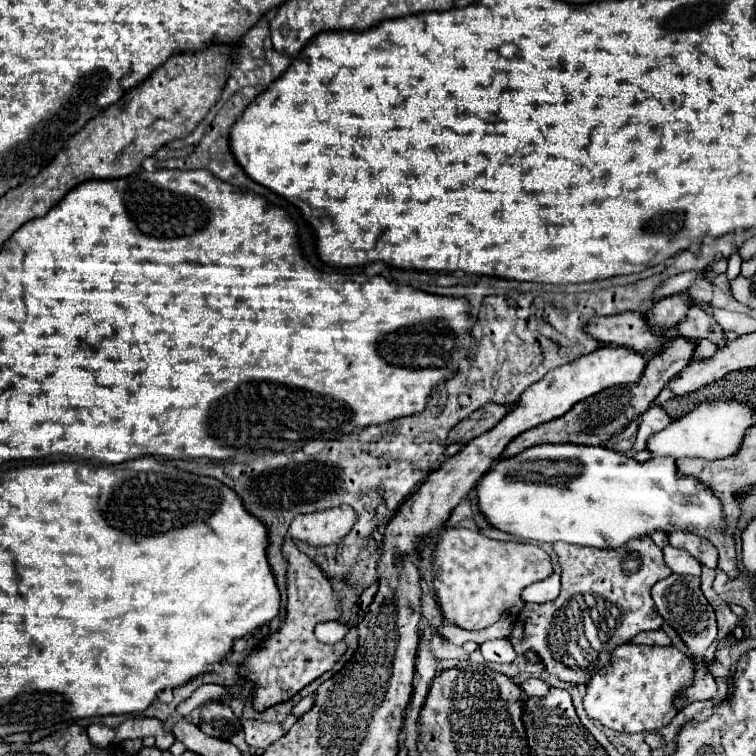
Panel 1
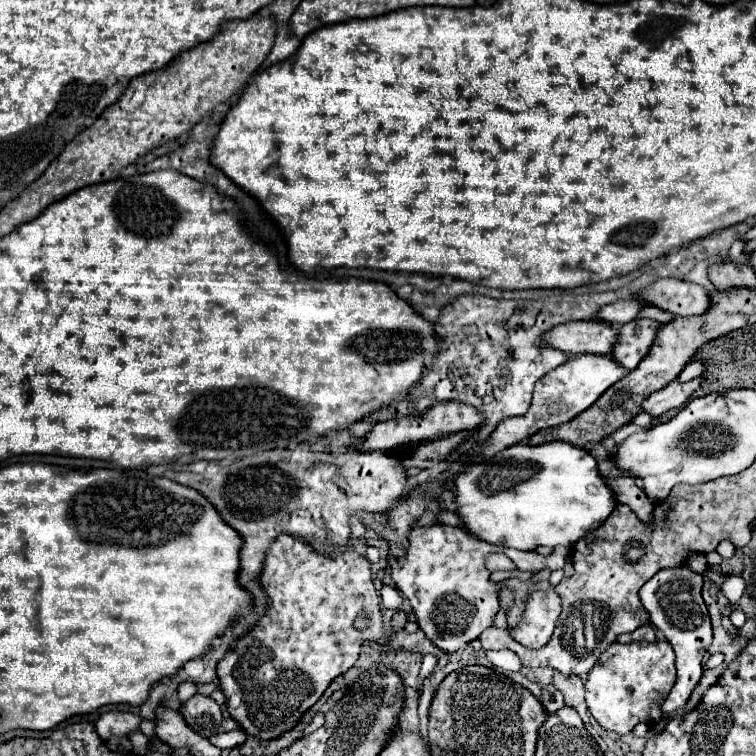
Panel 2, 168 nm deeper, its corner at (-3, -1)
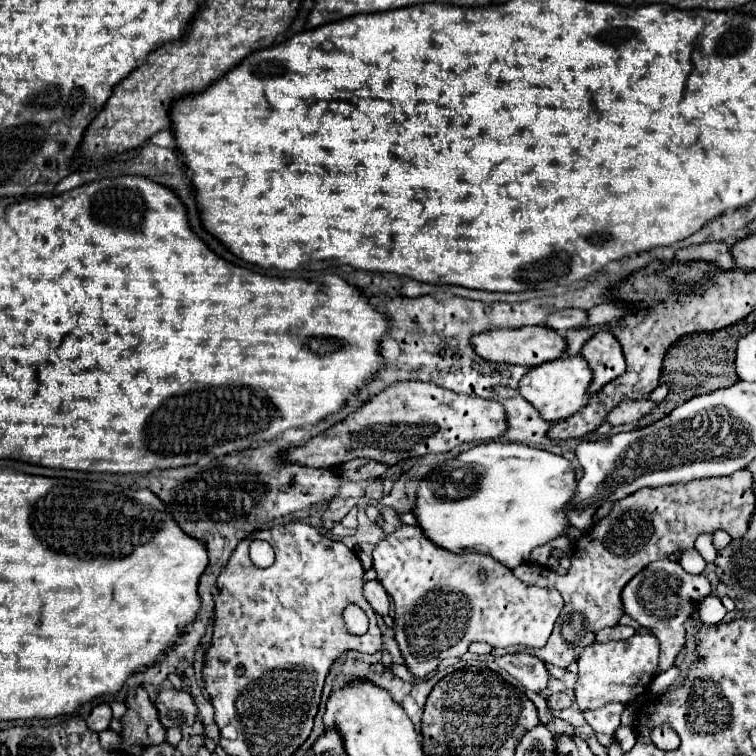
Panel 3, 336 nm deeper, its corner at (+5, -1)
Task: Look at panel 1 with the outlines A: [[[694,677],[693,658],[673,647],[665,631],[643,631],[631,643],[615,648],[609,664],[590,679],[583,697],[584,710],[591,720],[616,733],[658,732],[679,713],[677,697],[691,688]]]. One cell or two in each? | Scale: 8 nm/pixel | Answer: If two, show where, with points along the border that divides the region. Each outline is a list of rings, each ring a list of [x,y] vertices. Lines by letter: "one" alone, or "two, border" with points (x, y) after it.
A: two, border (631, 643), (651, 645), (671, 646)

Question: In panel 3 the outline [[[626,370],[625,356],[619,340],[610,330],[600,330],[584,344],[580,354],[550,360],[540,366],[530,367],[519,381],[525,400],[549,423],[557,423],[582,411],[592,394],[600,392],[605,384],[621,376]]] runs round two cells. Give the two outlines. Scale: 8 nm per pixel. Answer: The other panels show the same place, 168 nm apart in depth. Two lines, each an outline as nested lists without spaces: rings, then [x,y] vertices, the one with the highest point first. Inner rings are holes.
[[[600,330],[584,344],[580,355],[593,370],[589,392],[600,392],[605,384],[621,376],[626,370],[625,356],[619,340],[610,330]]]
[[[576,354],[530,367],[529,372],[519,381],[519,388],[523,398],[535,407],[543,420],[557,423],[582,411],[582,408],[587,405],[592,396],[589,392],[591,382],[593,382],[593,370],[582,355]]]

